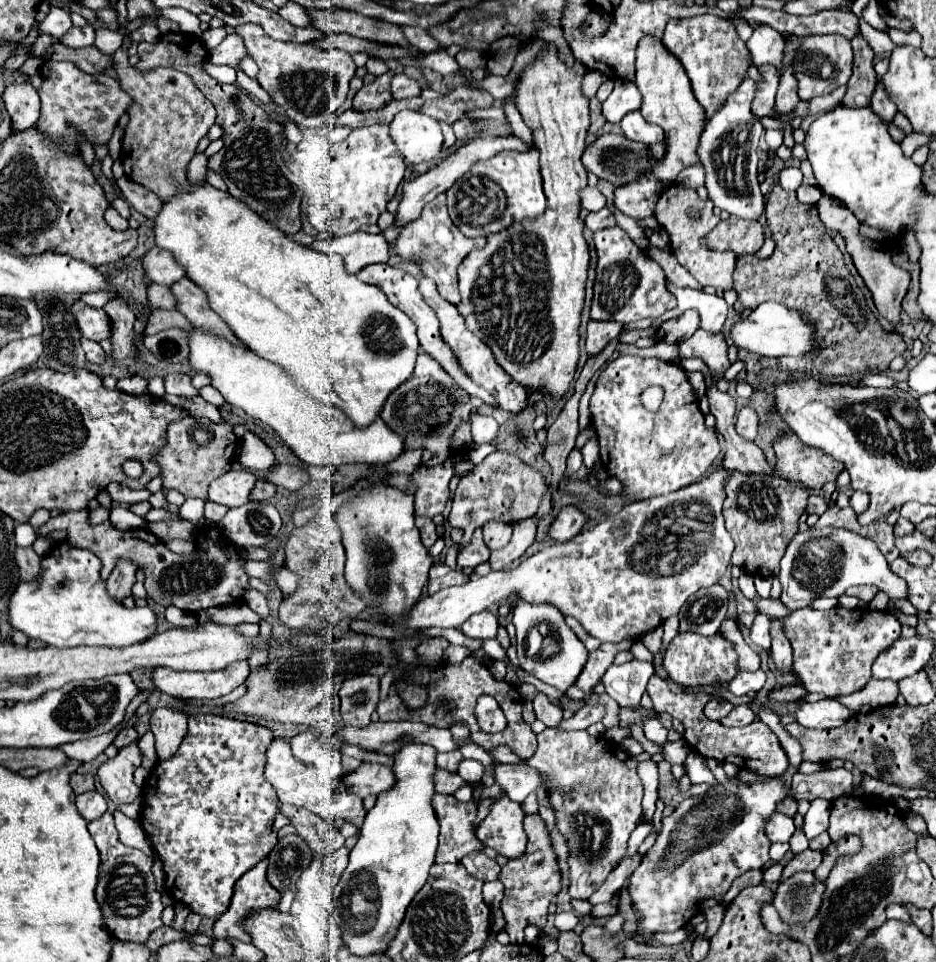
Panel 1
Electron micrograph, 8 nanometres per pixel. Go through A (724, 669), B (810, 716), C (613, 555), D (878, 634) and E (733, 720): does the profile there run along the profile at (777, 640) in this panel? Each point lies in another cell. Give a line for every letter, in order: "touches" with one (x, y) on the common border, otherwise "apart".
A: apart
B: apart
C: apart
D: touches (790, 643)
E: apart

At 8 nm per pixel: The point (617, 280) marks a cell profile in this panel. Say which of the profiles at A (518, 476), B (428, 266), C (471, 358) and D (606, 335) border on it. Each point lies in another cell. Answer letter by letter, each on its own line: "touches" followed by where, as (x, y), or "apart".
A: apart
B: apart
C: apart
D: touches (607, 320)

